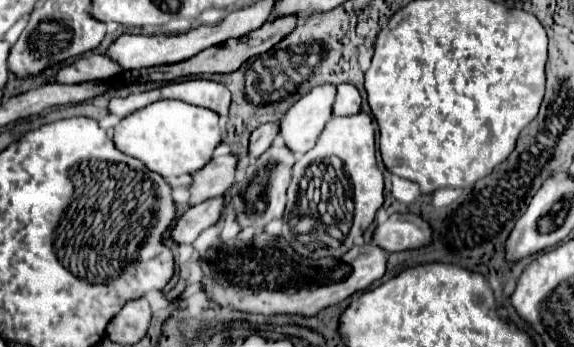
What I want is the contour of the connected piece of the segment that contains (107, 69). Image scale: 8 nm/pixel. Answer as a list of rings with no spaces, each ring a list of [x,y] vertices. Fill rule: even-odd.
[[[83,54],[83,58],[77,58],[75,62],[61,68],[51,82],[63,82],[63,84],[75,84],[75,82],[87,82],[87,80],[107,80],[113,76],[119,76],[123,68],[105,54]]]

